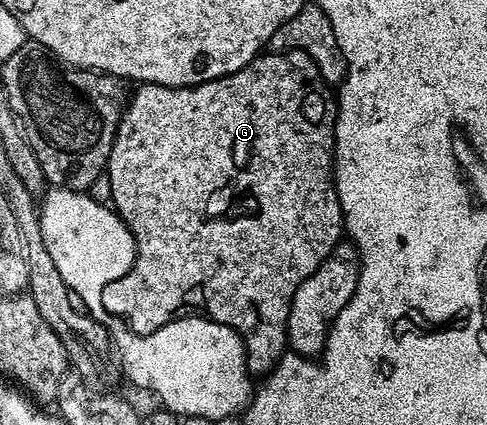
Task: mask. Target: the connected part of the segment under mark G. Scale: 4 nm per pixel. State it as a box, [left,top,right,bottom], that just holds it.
[101,50,344,376]

